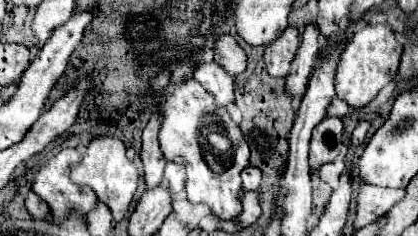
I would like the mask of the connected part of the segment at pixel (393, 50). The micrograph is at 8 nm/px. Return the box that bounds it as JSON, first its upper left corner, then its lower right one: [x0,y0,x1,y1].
[336,24,402,108]

